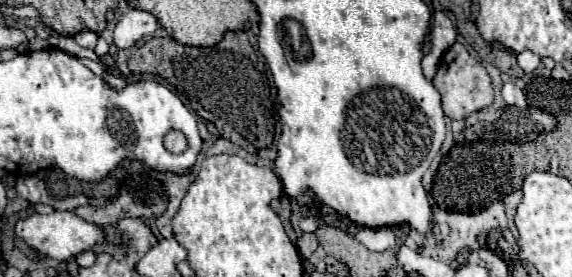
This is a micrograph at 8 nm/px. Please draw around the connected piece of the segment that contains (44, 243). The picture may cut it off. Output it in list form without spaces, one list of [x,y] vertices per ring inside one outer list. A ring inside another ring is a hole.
[[[54,211],[50,215],[34,213],[34,215],[26,217],[24,221],[16,223],[16,235],[22,237],[36,251],[40,251],[52,259],[58,259],[58,261],[76,259],[76,255],[90,251],[94,245],[106,241],[104,227],[98,227],[94,223],[86,223],[84,219],[78,219],[78,215],[74,215],[70,211]]]

